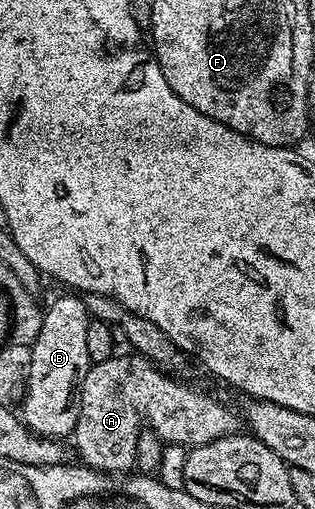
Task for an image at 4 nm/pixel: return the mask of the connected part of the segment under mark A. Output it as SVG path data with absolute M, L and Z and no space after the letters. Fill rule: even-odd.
M123 352L109 360L94 363L85 376L85 384L81 384L79 419L73 435L83 457L80 458L82 465L111 476L134 471L143 417L147 417L146 425L164 443L188 448L209 444L209 440L217 440L240 429L239 414L235 415L213 395L177 379L140 353Z

